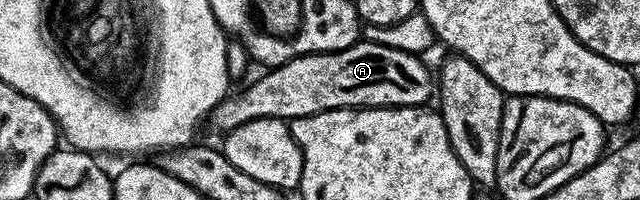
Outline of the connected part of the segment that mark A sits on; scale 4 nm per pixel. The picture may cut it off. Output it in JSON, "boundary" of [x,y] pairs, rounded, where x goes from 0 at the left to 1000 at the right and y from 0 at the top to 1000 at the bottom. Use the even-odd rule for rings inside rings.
{"boundary":[[[572,200],[513,270],[473,270],[438,330],[422,335],[369,490],[350,490],[339,540],[330,550],[327,630],[353,660],[403,590],[453,600],[509,550],[659,530],[677,490],[677,370],[667,355],[661,305],[656,275],[627,260],[627,240],[608,240],[602,220]]]}

